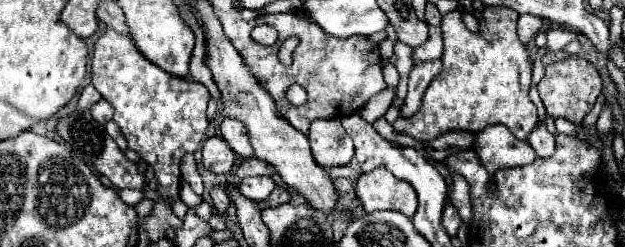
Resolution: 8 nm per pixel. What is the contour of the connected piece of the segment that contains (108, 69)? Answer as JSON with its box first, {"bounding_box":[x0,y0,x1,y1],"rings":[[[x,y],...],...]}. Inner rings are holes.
{"bounding_box":[92,28,210,200],"rings":[[[104,28],[98,34],[92,54],[92,84],[114,106],[114,122],[120,126],[122,134],[128,140],[128,148],[138,152],[156,174],[160,182],[158,194],[176,200],[180,194],[180,160],[184,154],[196,152],[206,134],[206,106],[210,100],[210,92],[204,84],[176,78],[148,62],[130,36],[114,32],[112,28]],[[178,132],[188,132],[186,136],[178,136]]]}

